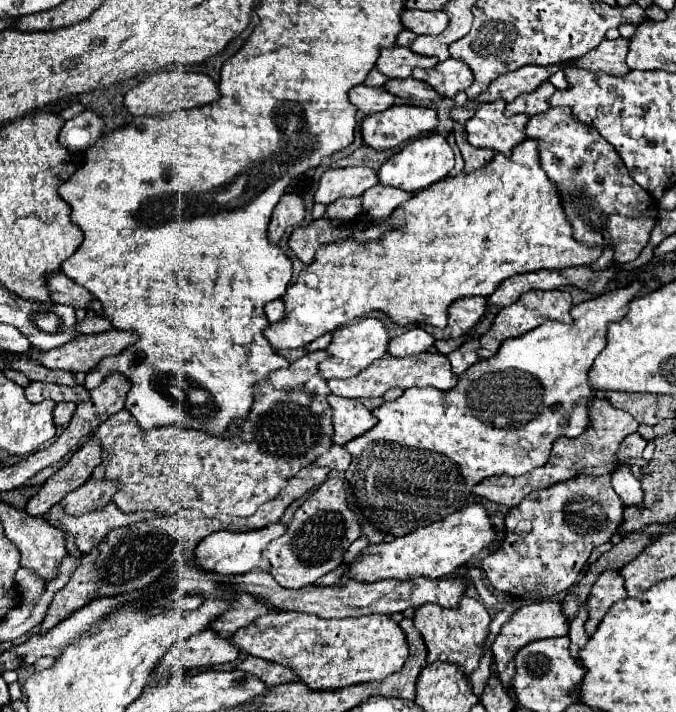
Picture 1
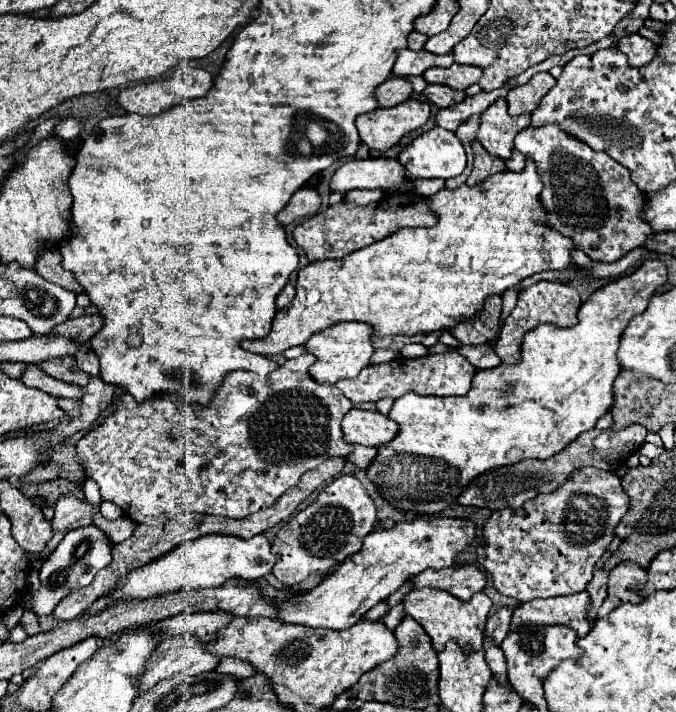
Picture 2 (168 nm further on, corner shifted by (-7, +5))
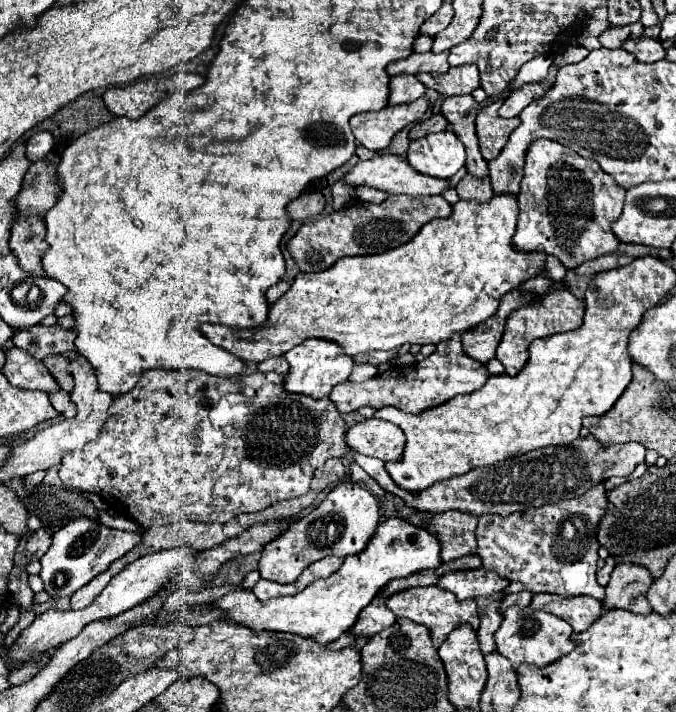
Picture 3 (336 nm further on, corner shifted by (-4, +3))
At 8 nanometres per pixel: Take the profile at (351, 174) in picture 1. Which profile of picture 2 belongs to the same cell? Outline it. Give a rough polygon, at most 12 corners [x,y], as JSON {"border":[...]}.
{"border":[[397,158],[347,160],[333,192],[393,190],[409,180]]}

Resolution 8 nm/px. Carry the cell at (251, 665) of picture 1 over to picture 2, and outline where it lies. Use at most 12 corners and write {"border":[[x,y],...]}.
{"border":[[221,658],[215,672],[247,678],[255,670],[247,662]]}

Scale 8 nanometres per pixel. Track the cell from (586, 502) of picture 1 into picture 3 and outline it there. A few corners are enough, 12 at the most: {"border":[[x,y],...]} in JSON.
{"border":[[604,482],[480,516],[482,568],[528,590],[604,600]]}

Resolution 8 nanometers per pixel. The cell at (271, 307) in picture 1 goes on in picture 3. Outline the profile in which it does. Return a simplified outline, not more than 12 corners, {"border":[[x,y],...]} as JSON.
{"border":[[286,280],[274,284],[266,298],[270,304],[274,304],[278,298],[282,298],[290,284]]}

